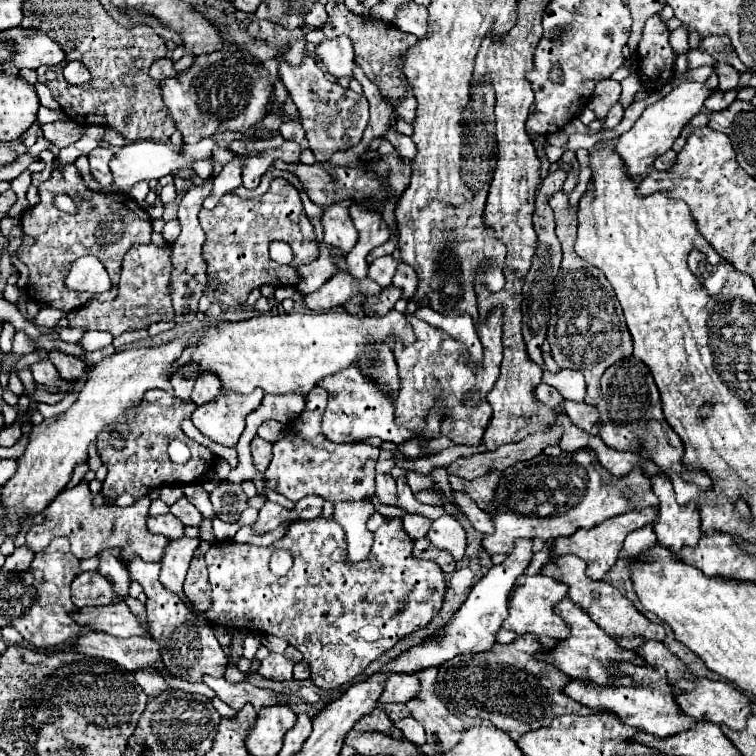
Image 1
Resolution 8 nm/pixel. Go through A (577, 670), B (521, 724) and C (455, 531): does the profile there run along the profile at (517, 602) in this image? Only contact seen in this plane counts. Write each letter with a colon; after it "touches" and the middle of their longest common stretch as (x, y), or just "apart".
A: touches (562, 618)
B: touches (529, 633)
C: apart

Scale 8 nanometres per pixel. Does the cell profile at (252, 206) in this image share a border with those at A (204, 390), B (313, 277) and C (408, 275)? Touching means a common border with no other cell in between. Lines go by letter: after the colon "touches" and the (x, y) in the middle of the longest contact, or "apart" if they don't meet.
A: apart
B: touches (305, 264)
C: apart

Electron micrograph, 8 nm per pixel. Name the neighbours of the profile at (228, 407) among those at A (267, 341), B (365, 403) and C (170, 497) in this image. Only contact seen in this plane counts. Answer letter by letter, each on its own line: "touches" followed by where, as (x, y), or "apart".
A: touches (244, 393)
B: apart
C: apart

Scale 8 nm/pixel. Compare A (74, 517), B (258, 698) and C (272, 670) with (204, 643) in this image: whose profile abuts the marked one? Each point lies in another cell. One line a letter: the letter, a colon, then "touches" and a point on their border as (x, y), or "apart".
A: touches (142, 558)
B: touches (211, 676)
C: apart

